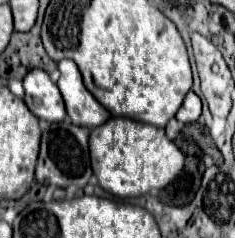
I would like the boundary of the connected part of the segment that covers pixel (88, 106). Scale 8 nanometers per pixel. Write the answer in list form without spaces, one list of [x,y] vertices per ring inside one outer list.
[[[61,60],[59,72],[61,72],[61,78],[59,78],[57,86],[63,94],[71,122],[85,126],[85,128],[95,128],[95,126],[103,124],[111,114],[83,86],[79,68],[71,60]]]

